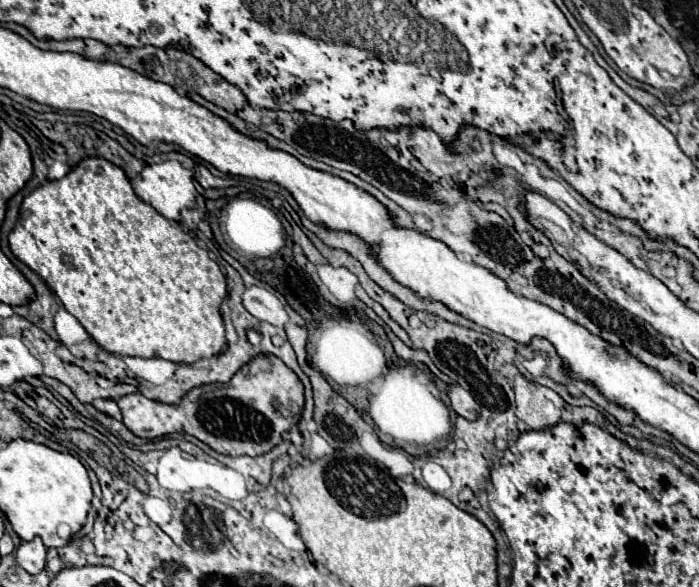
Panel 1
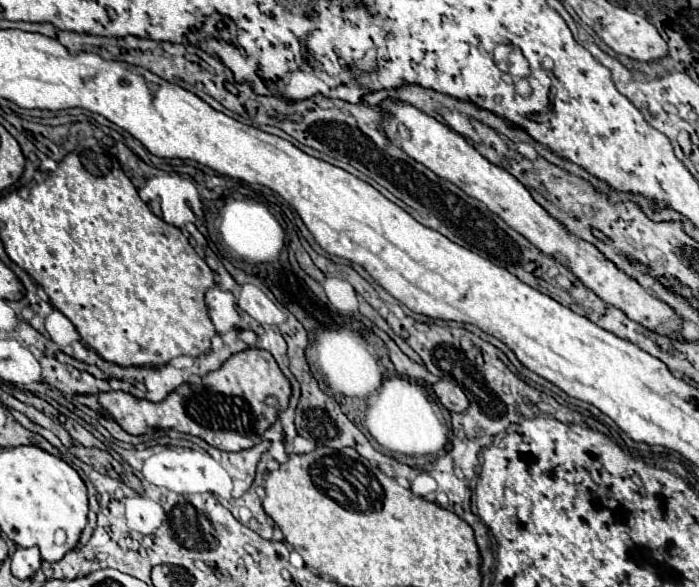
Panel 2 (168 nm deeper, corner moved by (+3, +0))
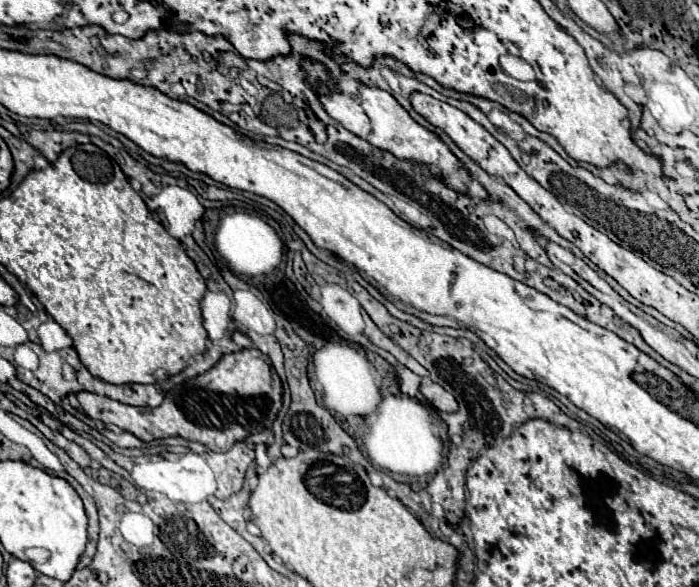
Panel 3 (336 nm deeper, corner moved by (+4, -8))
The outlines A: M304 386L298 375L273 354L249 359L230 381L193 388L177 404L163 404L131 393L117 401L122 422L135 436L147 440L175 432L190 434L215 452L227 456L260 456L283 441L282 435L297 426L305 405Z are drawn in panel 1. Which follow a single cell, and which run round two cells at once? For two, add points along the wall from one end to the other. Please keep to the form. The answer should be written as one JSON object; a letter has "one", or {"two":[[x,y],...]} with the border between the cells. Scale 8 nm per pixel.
{"A":"one"}

